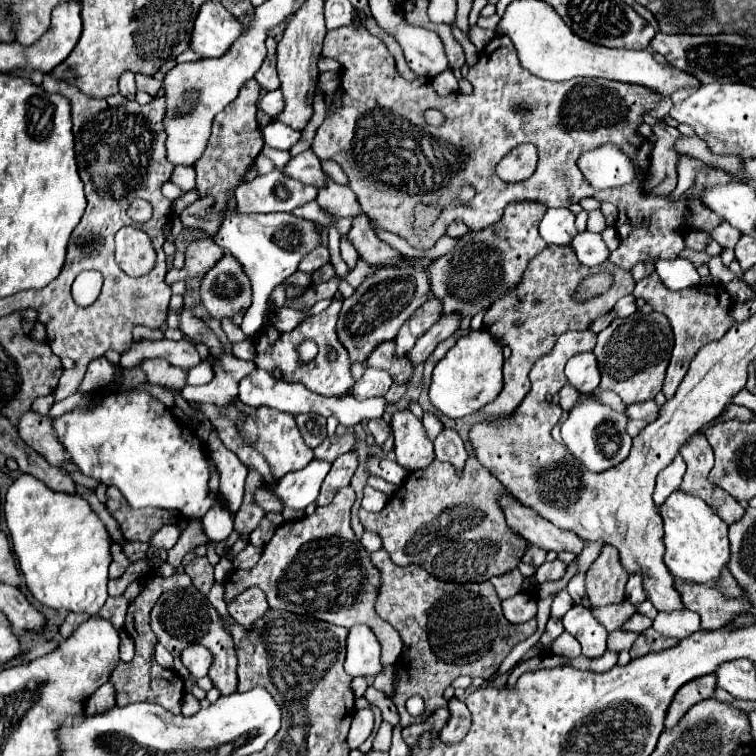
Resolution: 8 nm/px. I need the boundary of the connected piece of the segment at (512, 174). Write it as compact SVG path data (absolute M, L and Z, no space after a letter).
M517 145L503 161L497 165L497 175L503 181L521 181L527 179L537 165L537 149L535 145Z

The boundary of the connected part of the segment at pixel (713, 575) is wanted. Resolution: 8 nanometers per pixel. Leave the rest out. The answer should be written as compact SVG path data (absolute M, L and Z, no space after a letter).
M675 489L661 505L661 517L665 523L665 565L671 575L715 587L713 583L719 577L719 571L729 561L727 523L699 497L687 495L681 489Z

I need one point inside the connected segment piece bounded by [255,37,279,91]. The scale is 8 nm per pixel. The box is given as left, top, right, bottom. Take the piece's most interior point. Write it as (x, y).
(267, 76)

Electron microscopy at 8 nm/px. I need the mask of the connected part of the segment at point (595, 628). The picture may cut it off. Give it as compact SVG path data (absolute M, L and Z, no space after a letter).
M573 605L565 615L563 615L563 625L565 629L577 637L577 641L583 647L583 655L589 659L599 659L605 653L605 639L607 631L595 621L591 615L591 609Z

